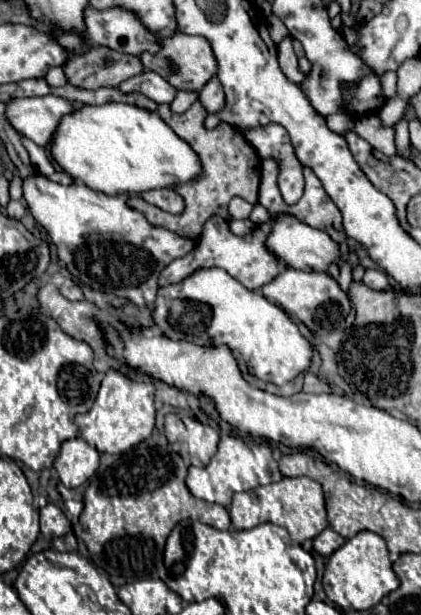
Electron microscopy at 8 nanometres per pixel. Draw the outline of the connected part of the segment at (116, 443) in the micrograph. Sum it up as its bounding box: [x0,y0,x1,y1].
[75,370,155,454]

